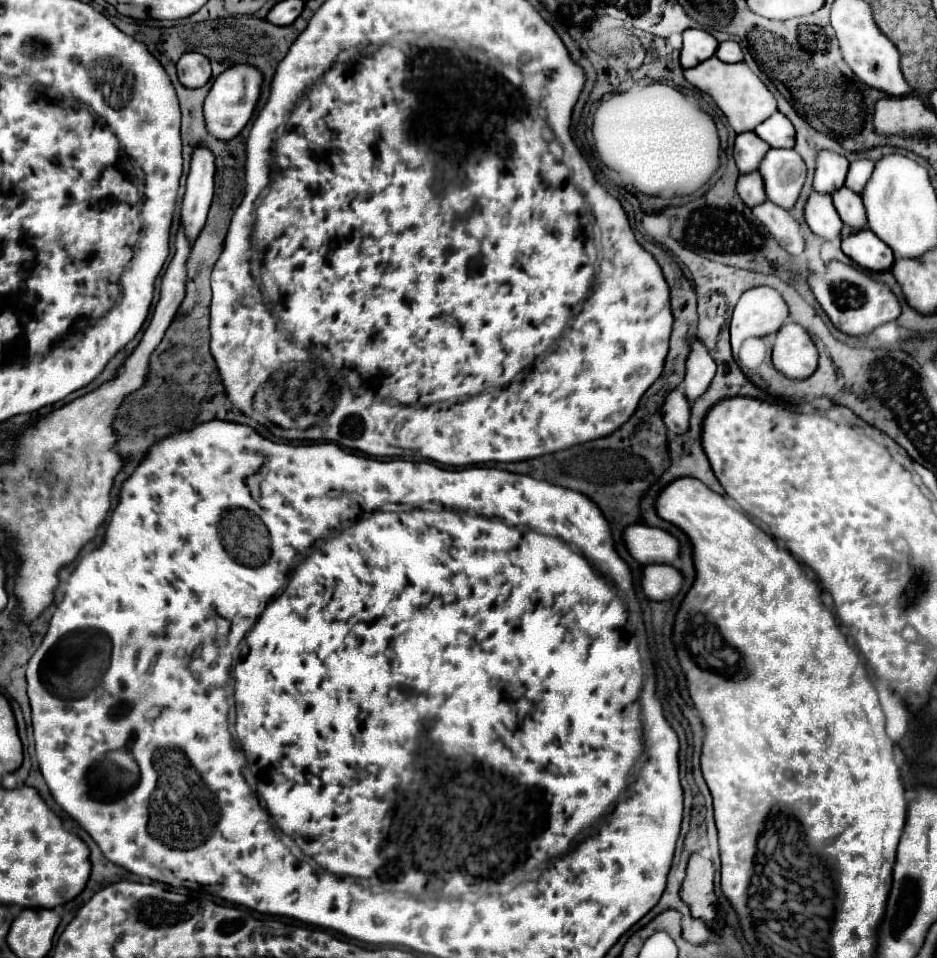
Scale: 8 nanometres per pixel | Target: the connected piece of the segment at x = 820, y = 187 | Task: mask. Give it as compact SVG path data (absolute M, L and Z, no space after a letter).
M823 150L821 154L817 154L813 188L821 194L833 194L835 190L839 190L839 186L845 184L847 170L849 162L845 156L833 150Z

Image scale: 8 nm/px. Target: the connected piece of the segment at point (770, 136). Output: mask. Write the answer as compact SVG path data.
M775 112L765 122L761 122L755 128L755 134L771 148L793 148L795 144L795 128L781 112Z

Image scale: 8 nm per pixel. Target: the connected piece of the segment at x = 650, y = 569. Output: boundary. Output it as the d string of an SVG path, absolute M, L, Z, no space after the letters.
M645 566L641 588L649 600L669 600L683 584L683 576L673 566Z

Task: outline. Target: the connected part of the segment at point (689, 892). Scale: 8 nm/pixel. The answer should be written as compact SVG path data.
M693 854L689 858L689 864L687 864L687 876L683 880L683 886L681 886L681 898L683 902L691 908L693 912L693 906L715 906L717 902L717 896L715 896L715 884L713 884L713 862L709 858L703 858L701 854Z

